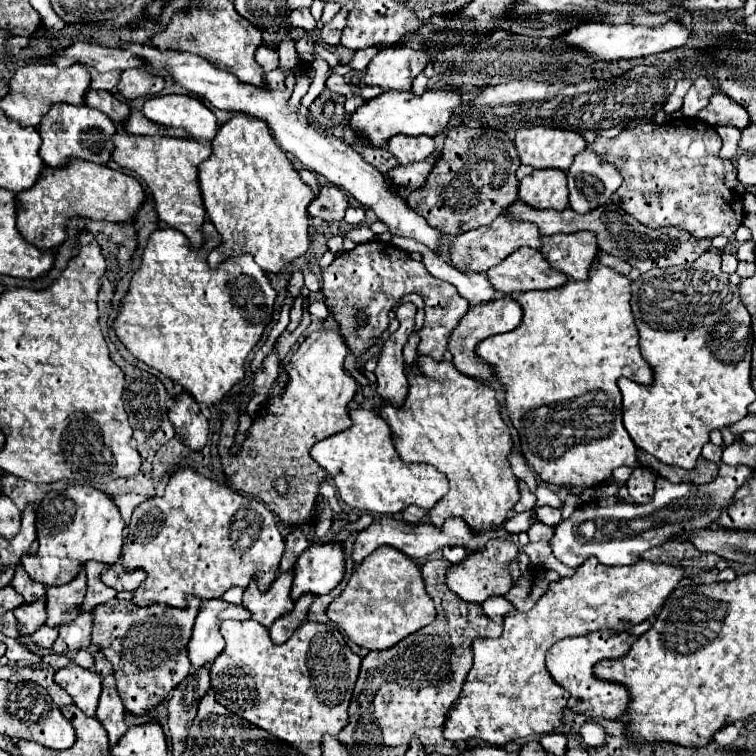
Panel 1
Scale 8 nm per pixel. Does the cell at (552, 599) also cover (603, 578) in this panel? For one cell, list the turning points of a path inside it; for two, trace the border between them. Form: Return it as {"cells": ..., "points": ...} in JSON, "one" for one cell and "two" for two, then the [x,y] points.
{"cells":"one","points":[[571,595],[581,585]]}

